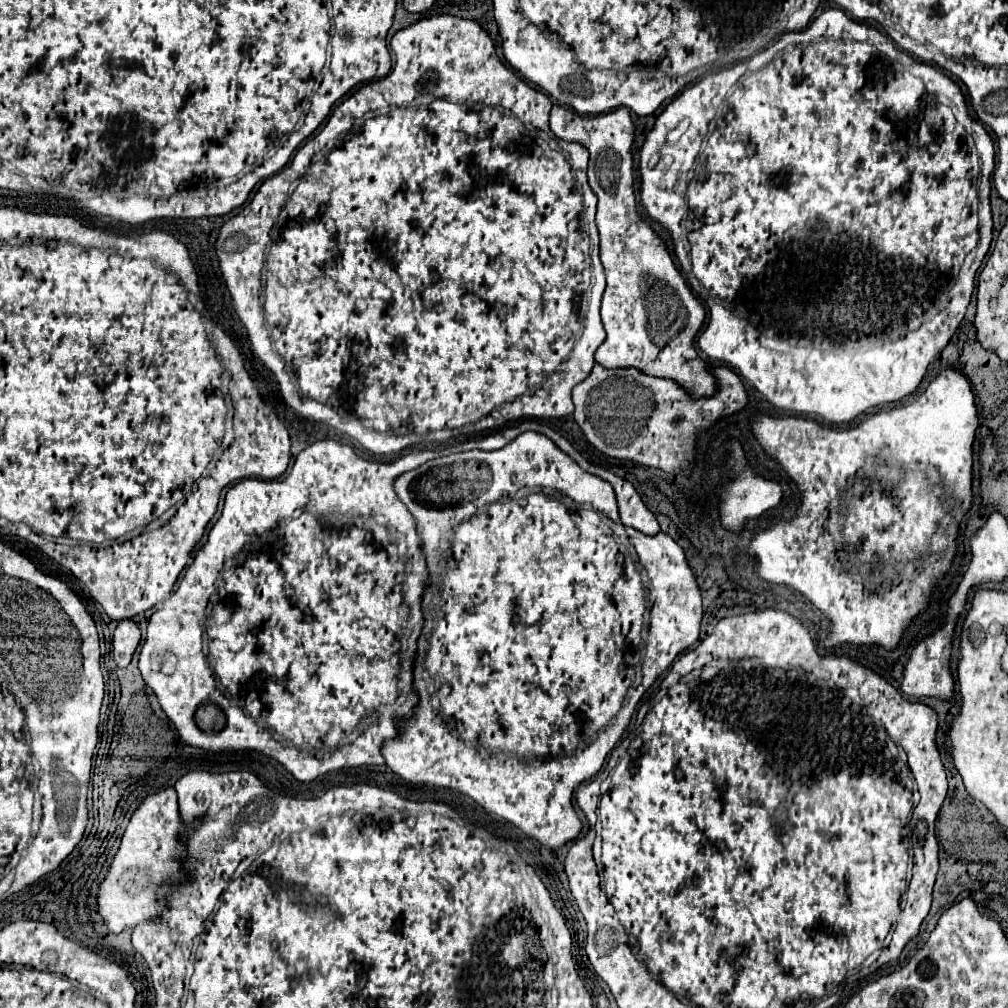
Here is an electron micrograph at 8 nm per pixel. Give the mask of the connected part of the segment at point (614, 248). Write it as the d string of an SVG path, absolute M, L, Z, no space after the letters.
M553 105L550 112L550 130L556 138L566 142L580 142L590 152L588 184L598 196L596 226L600 232L600 260L606 272L606 290L602 298L602 322L606 328L606 340L596 350L596 362L604 368L636 368L642 374L672 378L678 386L688 390L688 394L698 398L710 398L716 394L718 382L710 366L698 356L694 348L694 338L704 324L706 310L702 302L692 294L686 280L672 262L666 242L640 218L636 210L636 196L632 186L632 144L634 144L634 124L626 108L618 108L600 116L580 116L570 108Z

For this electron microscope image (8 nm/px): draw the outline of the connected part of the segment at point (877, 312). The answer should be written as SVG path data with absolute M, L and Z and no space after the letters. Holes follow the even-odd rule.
M830 8L830 10L826 10L826 12L824 12L824 14L820 14L820 16L818 16L818 18L816 18L816 20L814 20L814 22L812 22L812 24L810 24L810 26L808 26L808 28L806 28L806 30L804 30L804 31L801 31L801 32L790 32L790 33L789 33L789 32L788 32L788 33L784 33L784 34L783 34L783 35L781 35L781 36L780 36L780 39L779 39L779 40L778 40L778 41L776 41L776 42L775 42L775 45L774 45L774 46L772 46L772 47L770 47L770 48L767 48L767 49L764 49L764 50L762 50L762 51L760 51L760 52L758 52L758 53L757 53L757 54L755 54L755 55L754 55L754 56L753 56L753 57L752 57L752 58L751 58L751 59L749 59L749 60L746 60L746 61L743 61L743 62L738 62L738 63L736 63L736 64L735 64L735 65L734 65L734 66L732 66L732 67L731 67L731 68L726 68L726 70L720 70L720 72L714 72L714 74L708 74L708 76L704 76L704 78L702 78L702 80L700 80L700 82L696 82L696 84L692 84L692 86L688 86L688 88L686 88L686 90L684 90L684 92L682 92L682 94L680 94L680 96L678 96L678 98L676 98L676 100L672 100L672 102L670 102L670 104L668 104L668 106L666 106L666 108L664 108L664 112L662 112L662 114L660 114L660 116L658 116L658 120L656 120L656 124L654 124L654 128L652 128L652 130L650 130L650 134L648 134L648 136L646 136L646 142L644 142L644 146L642 146L642 152L640 152L640 174L642 174L642 190L640 190L640 196L642 196L642 204L644 204L644 208L646 208L646 212L648 212L648 216L650 216L650 218L652 218L652 220L656 220L656 222L660 222L660 224L662 224L662 226L666 226L666 228L668 228L668 230L670 230L670 234L672 234L672 238L674 238L674 246L676 246L676 248L674 248L674 250L676 250L676 254L678 254L678 256L680 256L680 258L684 258L684 256L686 256L686 258L688 258L688 254L686 254L686 252L688 252L688 246L686 246L686 240L682 240L682 220L684 220L684 216L686 216L686 212L688 212L688 206L690 206L690 212L692 212L692 224L694 224L694 228L692 228L692 232L690 232L690 234L688 234L688 240L690 240L690 246L692 246L692 250L690 250L690 256L692 256L692 272L694 272L694 276L696 276L696 278L698 278L698 280L700 280L700 282L702 282L702 286L704 286L704 288L706 288L706 290L708 290L708 292L710 292L710 296L714 296L714 298L718 298L718 300L720 300L720 302L722 302L722 304L724 304L724 306L732 306L732 312L734 312L734 314L732 314L732 312L730 312L730 310L728 310L728 308L724 308L724 306L722 306L722 304L716 304L716 302L710 302L710 322L708 322L708 324L706 324L706 328L704 328L704 332L702 332L702 334L700 334L700 338L698 338L698 346L700 346L700 350L702 350L702 352L704 352L704 354L706 354L706 356L708 356L708 358L712 358L712 360L720 360L720 362L726 362L726 364L728 364L728 366L732 366L732 368L734 368L734 370L736 370L736 372L738 372L738 374L740 374L740 376L742 376L742 378L746 378L746 380L748 380L748 382L750 382L750 384L752 384L752 386L754 386L754 388L756 388L756 390L758 390L758 392L760 392L760 394L764 394L764 396L766 396L766 398L768 398L768 400L770 400L770 402L772 402L772 404L774 404L774 406L778 406L778 408L784 408L784 410L792 410L792 412L802 412L802 414L818 414L818 416L820 416L820 418L821 418L821 419L824 419L824 420L826 420L826 421L828 421L828 422L830 422L830 423L833 423L833 424L841 424L841 423L847 423L847 422L849 422L849 421L851 421L851 420L852 420L852 418L856 418L856 416L858 416L858 414L862 414L862 412L864 412L864 410L868 410L868 408L872 408L872 406L878 406L878 404L888 404L888 402L898 402L898 400L902 400L902 398L904 398L904 396L906 396L906 394L912 394L912 392L914 392L914 390L916 390L916 388L918 388L918 384L920 384L920 380L922 380L922 378L924 378L924 374L926 374L926 370L928 370L928 364L930 364L930 362L932 362L932 360L934 360L934 356L936 356L936 354L938 354L938 352L942 352L942 348L944 348L944 346L946 346L946 344L948 344L948 340L950 340L950 338L952 338L952 334L954 334L954 332L956 332L956 328L958 328L958 326L960 326L960 322L962 322L962 318L964 318L964 314L966 314L966 308L968 308L968 304L970 304L970 294L972 294L972 290L974 290L974 276L976 276L976 272L978 272L978 268L980 268L980 266L981 266L981 265L982 265L982 263L983 263L983 261L984 261L984 259L985 259L985 257L986 257L986 256L987 256L987 253L988 253L988 251L989 251L989 248L990 248L990 245L991 245L991 242L992 242L992 239L993 239L993 220L992 220L992 216L991 216L991 205L990 205L990 192L991 192L991 188L990 188L990 187L992 187L992 182L991 182L991 180L992 180L992 170L994 170L994 142L992 142L992 138L990 138L990 134L988 134L988 132L986 132L986 128L984 128L984 126L982 126L982 124L978 124L978 122L974 122L974 120L972 120L972 118L970 118L970 114L968 114L968 108L966 108L966 102L964 102L964 96L962 96L962 92L960 92L960 88L958 88L958 86L956 86L956 84L954 84L954 82L952 82L952 80L950 80L950 78L948 78L948 76L946 76L946 74L942 74L942 72L940 72L940 69L938 69L938 68L937 68L937 67L936 67L936 66L935 66L935 65L933 65L933 64L930 64L930 63L925 63L925 62L920 62L920 61L919 61L919 60L917 60L917 59L916 59L916 58L914 58L914 57L913 57L913 56L911 56L911 55L909 55L909 54L906 54L906 52L905 52L905 51L903 51L903 50L898 50L898 48L896 48L896 46L894 46L894 44L892 44L892 42L890 42L890 40L888 40L888 36L884 36L884 34L882 34L882 32L878 32L878 30L876 30L876 28L872 28L872 26L866 26L866 24L860 24L860 22L854 22L854 20L850 20L850 18L848 18L848 16L846 16L846 14L844 14L844 12L842 12L842 10L838 10L838 8ZM713 123L714 123L714 125L715 125L715 127L714 127L714 128L715 128L715 130L714 130L714 131L713 131L713 132L712 132L712 130L709 130L709 126L710 126L710 128L711 128L711 125L712 125L712 124L713 124ZM692 164L695 164L695 166L694 166L694 169L693 169L693 171L694 171L694 180L692 180L692 182L690 182L690 186L688 186L688 172L690 172L690 170L692 170ZM978 172L980 172L980 181L979 181L979 183L980 183L980 184L979 184L979 186L978 186L978 190L979 190L979 198L980 198L980 203L979 203L979 208L978 208L978 216L979 216L979 226L978 226L978 218L976 218L976 178L978 178ZM960 268L962 268L962 270L963 270L963 274L964 274L964 275L963 275L963 277L964 277L964 278L960 278L960 279L958 279L958 272L960 272ZM754 326L756 326L756 328L758 328L758 330L760 330L760 332L762 332L762 334L766 334L766 336L773 336L773 340L774 340L774 341L775 341L775 344L776 344L776 345L775 345L775 346L772 346L772 347L771 347L771 346L762 346L762 345L761 345L761 342L760 342L760 340L758 340L758 336L756 336L756 328L754 328ZM782 330L784 330L784 332L788 332L788 330L790 330L790 336L786 336L786 338L783 338L783 337L782 337ZM810 330L814 330L814 332L816 332L816 330L822 330L822 336L820 336L820 334L818 334L818 336L808 336L808 332L810 332Z

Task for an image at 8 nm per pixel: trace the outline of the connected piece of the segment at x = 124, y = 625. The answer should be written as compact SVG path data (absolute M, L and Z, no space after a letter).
M122 620L118 628L114 630L114 640L112 640L112 654L118 664L118 668L124 668L130 664L134 650L140 644L140 630L132 620Z

